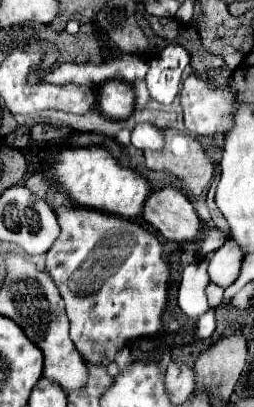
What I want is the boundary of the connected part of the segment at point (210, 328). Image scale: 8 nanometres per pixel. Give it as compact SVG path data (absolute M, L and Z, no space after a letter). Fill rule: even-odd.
M208 309L200 319L198 319L198 329L196 329L196 333L198 333L198 337L210 337L212 333L214 333L214 329L216 329L216 319L214 319L214 309Z

